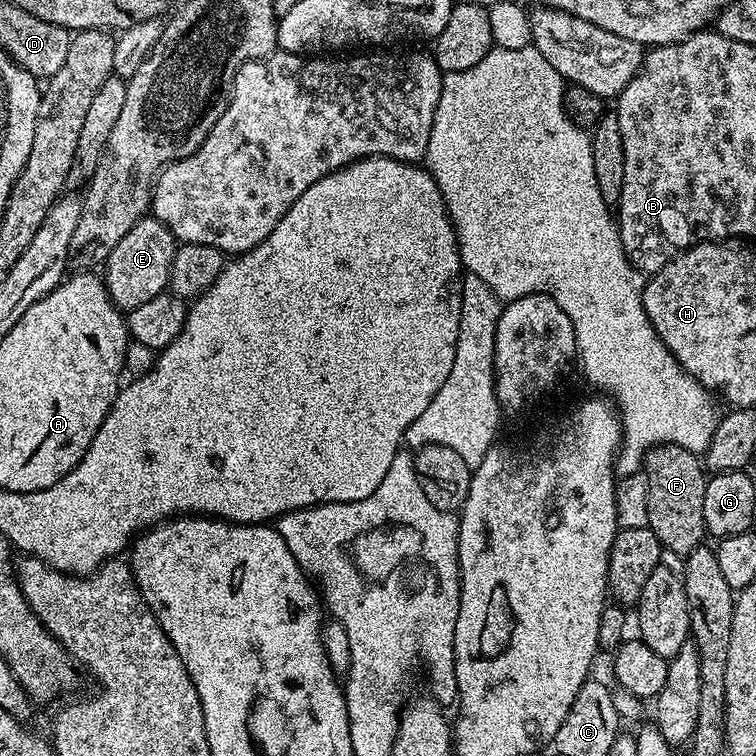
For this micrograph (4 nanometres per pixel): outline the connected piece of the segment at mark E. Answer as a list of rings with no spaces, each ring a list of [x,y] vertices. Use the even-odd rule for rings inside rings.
[[[145,218],[132,227],[130,234],[110,250],[107,260],[102,265],[102,279],[108,298],[127,314],[138,306],[150,302],[158,294],[168,288],[170,262],[174,262],[177,239],[164,223],[155,218]],[[104,271],[104,272],[103,272]]]

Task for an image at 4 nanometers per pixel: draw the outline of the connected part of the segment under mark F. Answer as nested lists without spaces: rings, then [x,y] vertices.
[[[658,444],[644,455],[642,475],[648,484],[647,527],[654,530],[667,551],[669,548],[679,558],[687,558],[706,540],[702,502],[706,498],[708,480],[701,457],[677,444]]]

